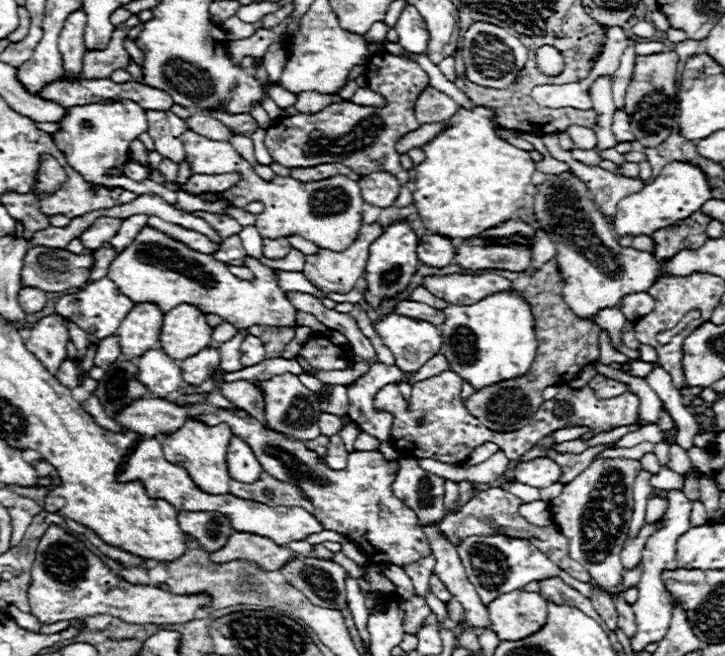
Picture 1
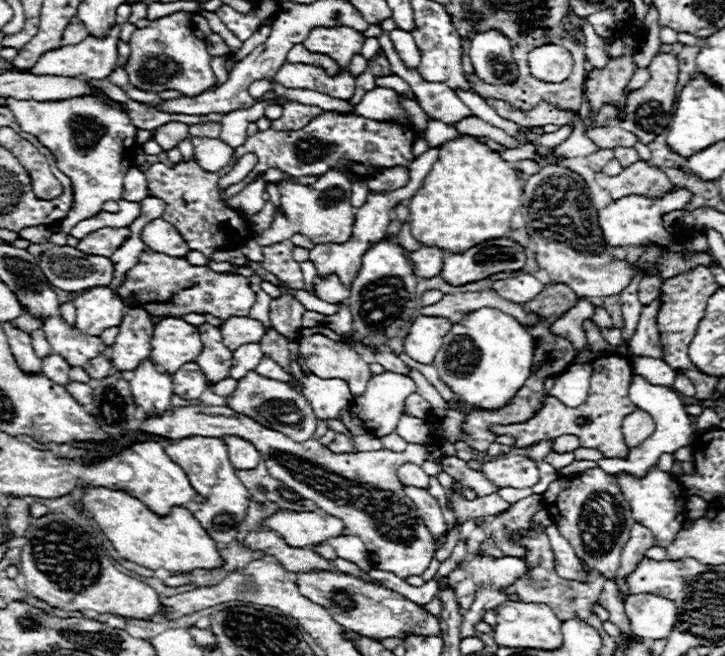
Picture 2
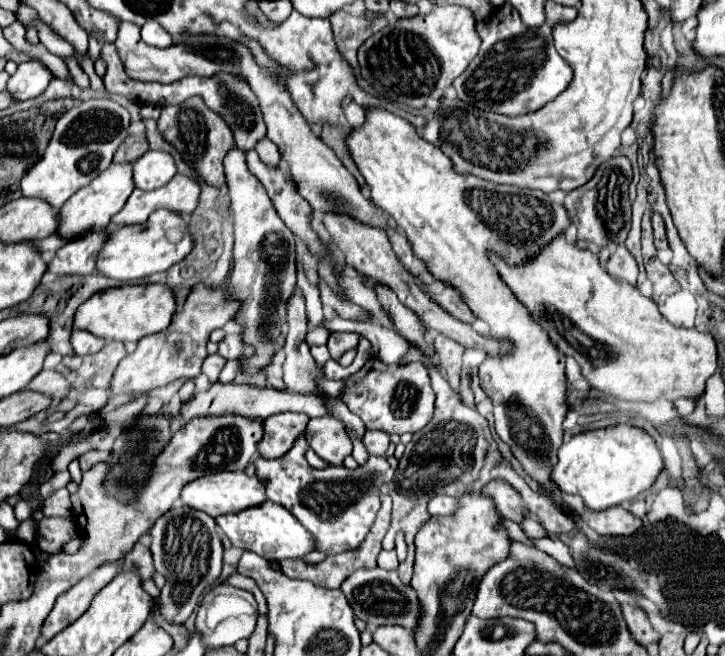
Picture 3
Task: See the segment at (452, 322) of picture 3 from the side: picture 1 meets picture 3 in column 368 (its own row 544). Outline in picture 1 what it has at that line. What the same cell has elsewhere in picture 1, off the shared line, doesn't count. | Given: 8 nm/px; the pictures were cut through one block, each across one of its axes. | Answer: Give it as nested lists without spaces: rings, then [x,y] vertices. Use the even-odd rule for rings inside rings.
[[[234,532],[226,546],[216,550],[210,560],[216,564],[224,564],[230,560],[254,560],[264,570],[280,570],[284,562],[292,560],[296,554],[286,546],[278,546],[270,538],[248,534],[248,532]]]

